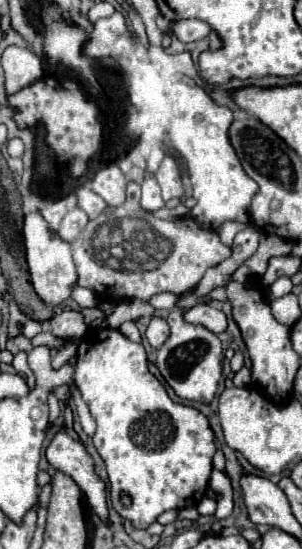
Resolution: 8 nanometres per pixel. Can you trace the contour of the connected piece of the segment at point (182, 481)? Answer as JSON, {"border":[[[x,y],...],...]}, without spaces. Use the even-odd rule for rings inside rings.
{"border":[[[94,329],[88,333],[106,333],[106,337],[96,339],[86,353],[78,355],[74,365],[74,385],[82,393],[82,399],[96,421],[96,433],[92,441],[106,463],[112,507],[136,529],[146,529],[160,513],[168,509],[196,507],[208,493],[212,455],[216,451],[214,431],[208,419],[198,409],[190,405],[178,405],[168,397],[164,385],[148,371],[148,357],[142,343],[132,343],[118,329]],[[120,491],[132,495],[130,509],[120,505]]]}

